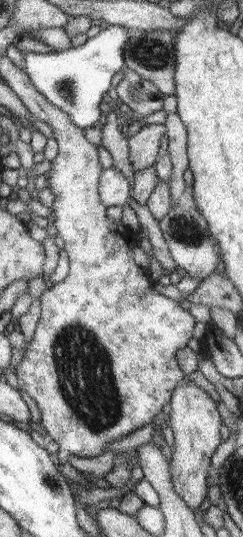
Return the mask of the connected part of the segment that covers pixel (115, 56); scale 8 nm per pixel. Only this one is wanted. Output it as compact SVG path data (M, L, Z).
M109 25L97 36L87 38L82 46L70 46L66 51L36 54L34 50L24 50L23 72L34 89L53 107L65 112L78 128L91 128L100 116L98 105L106 98L104 92L110 87L112 76L124 69L122 50L130 35L132 32L126 28Z

